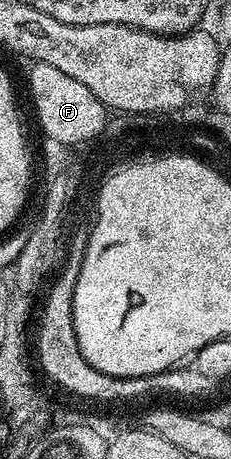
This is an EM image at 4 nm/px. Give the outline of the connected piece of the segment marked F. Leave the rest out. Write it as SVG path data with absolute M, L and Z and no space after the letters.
M34 62L28 68L29 90L33 93L33 106L37 109L36 121L41 122L49 134L65 142L73 142L74 139L89 138L90 134L96 134L104 126L105 106L97 92L59 72L59 68L51 68L51 64Z

